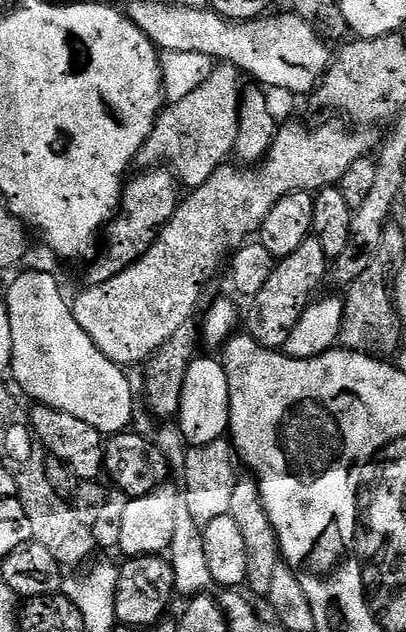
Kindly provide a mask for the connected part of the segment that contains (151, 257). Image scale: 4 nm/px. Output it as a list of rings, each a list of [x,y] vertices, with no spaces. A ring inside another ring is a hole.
[[[290,122],[279,125],[278,133],[274,136],[274,142],[270,145],[270,151],[266,154],[261,162],[257,163],[253,168],[239,168],[234,164],[221,166],[216,172],[212,172],[212,176],[202,186],[195,186],[183,197],[179,202],[176,212],[172,216],[172,220],[168,220],[168,224],[160,232],[160,236],[152,244],[152,248],[148,248],[148,252],[144,252],[144,256],[140,260],[136,260],[136,264],[132,264],[124,272],[120,272],[116,276],[112,276],[112,280],[107,282],[95,282],[87,285],[86,291],[79,296],[78,299],[72,302],[75,320],[80,324],[80,328],[91,337],[96,348],[100,350],[108,358],[115,362],[121,368],[129,368],[133,362],[138,364],[145,363],[150,355],[156,352],[156,348],[160,348],[160,344],[164,344],[164,340],[168,340],[168,336],[172,336],[172,332],[176,332],[176,328],[187,325],[191,321],[190,318],[194,314],[194,309],[198,306],[198,301],[202,298],[202,289],[210,282],[210,277],[217,272],[218,269],[223,269],[224,263],[233,255],[234,251],[239,246],[243,245],[247,240],[253,239],[255,235],[262,229],[262,221],[264,216],[268,216],[268,212],[272,212],[272,208],[276,204],[276,200],[280,200],[284,196],[288,196],[297,190],[309,190],[317,192],[326,187],[337,187],[342,181],[344,172],[348,172],[348,168],[352,168],[352,164],[356,164],[356,160],[367,157],[379,145],[379,135],[374,135],[375,131],[370,128],[350,128],[354,130],[341,130],[336,123],[330,122],[327,126],[318,126],[314,131],[310,131],[308,127],[301,126],[298,122]]]

